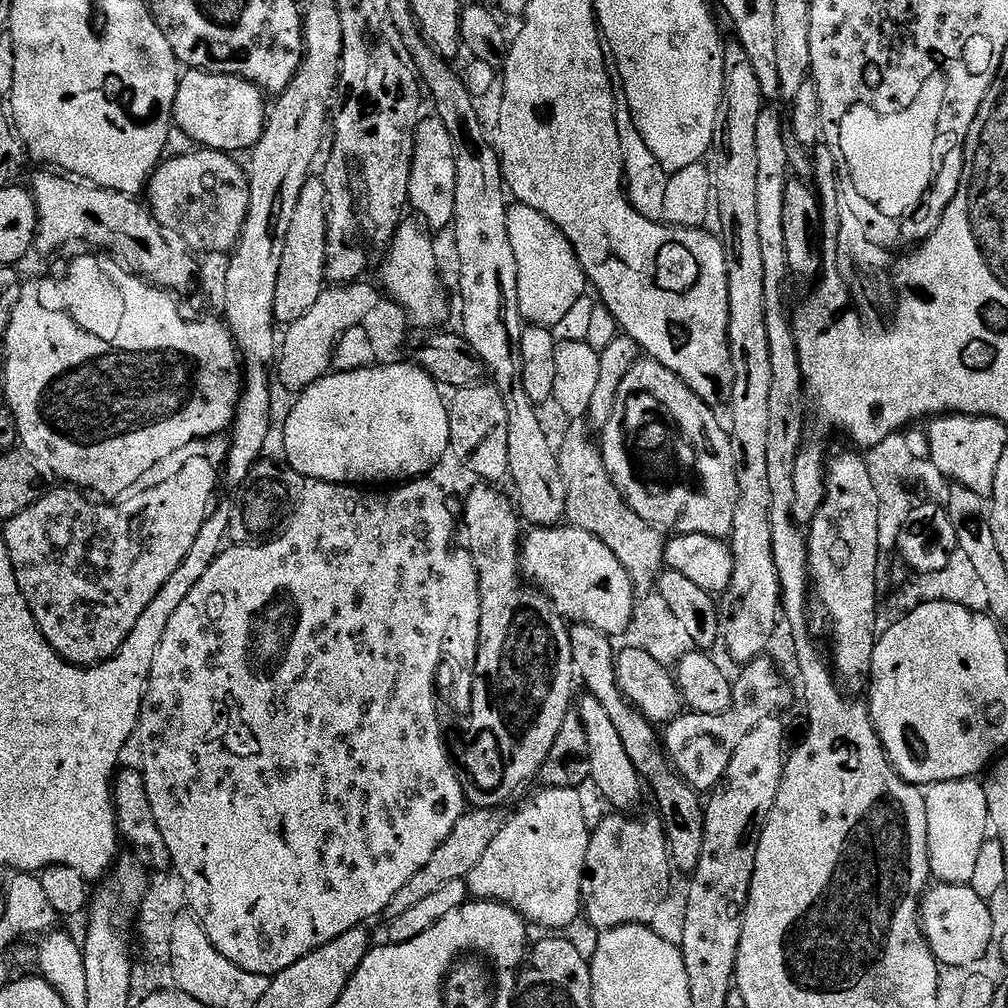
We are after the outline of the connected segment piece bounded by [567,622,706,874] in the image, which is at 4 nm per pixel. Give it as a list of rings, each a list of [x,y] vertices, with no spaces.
[[[576,622],[567,629],[570,634],[572,657],[576,667],[576,675],[586,687],[587,695],[598,698],[622,737],[622,746],[626,746],[626,754],[630,754],[630,762],[639,770],[641,777],[650,789],[650,796],[656,799],[658,819],[664,826],[664,836],[668,839],[670,863],[677,873],[691,874],[698,866],[698,858],[702,858],[702,838],[704,837],[705,801],[701,793],[693,788],[672,766],[662,743],[661,733],[657,725],[645,718],[628,699],[616,681],[616,653],[612,648],[613,641],[590,624]]]

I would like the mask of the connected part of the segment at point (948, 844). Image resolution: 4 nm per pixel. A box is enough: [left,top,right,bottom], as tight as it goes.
[924,778,990,885]

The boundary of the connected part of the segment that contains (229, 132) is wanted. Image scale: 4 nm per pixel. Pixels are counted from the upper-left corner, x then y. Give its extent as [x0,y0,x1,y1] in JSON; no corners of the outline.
[172,70,266,154]

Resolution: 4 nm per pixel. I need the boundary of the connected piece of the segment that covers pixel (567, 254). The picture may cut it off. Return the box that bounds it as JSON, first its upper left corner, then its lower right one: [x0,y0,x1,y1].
[508,202,590,329]

